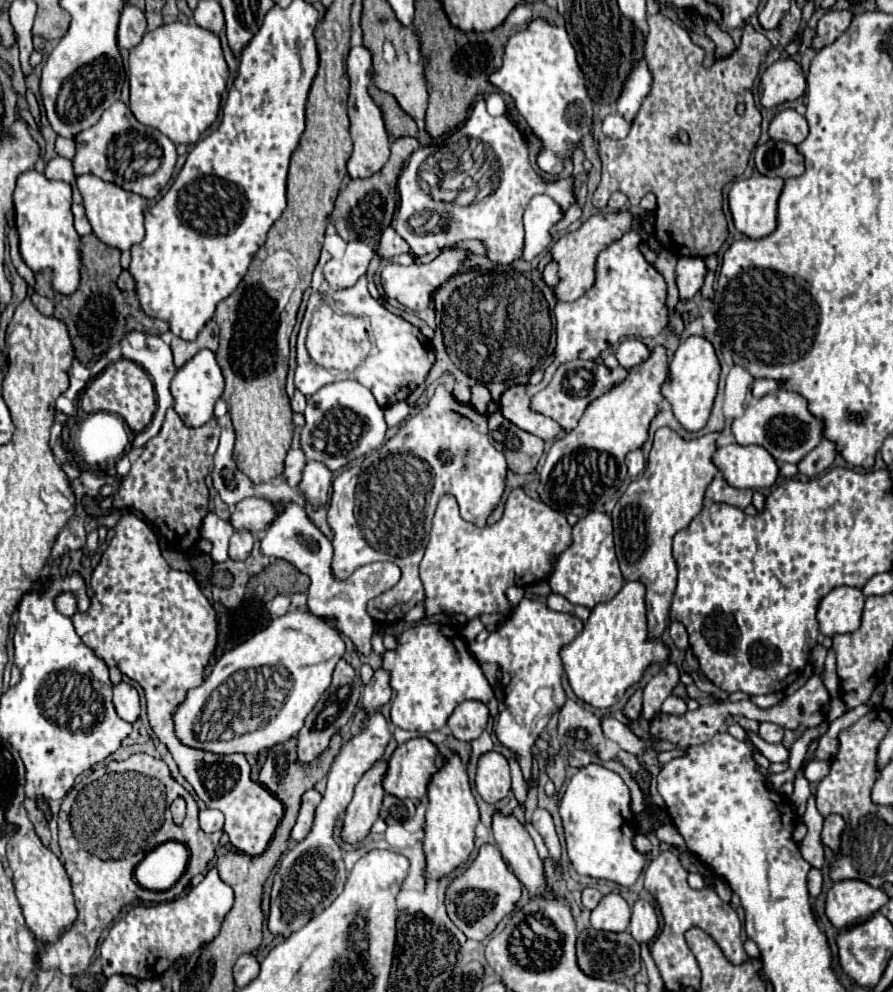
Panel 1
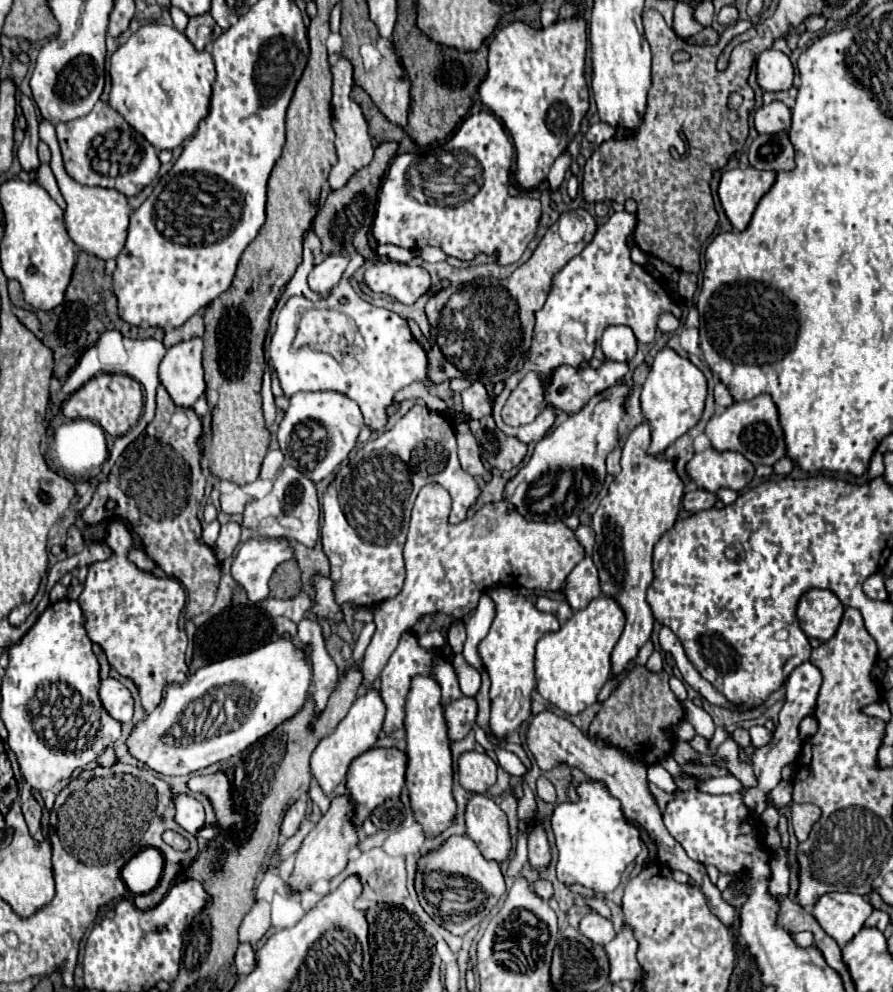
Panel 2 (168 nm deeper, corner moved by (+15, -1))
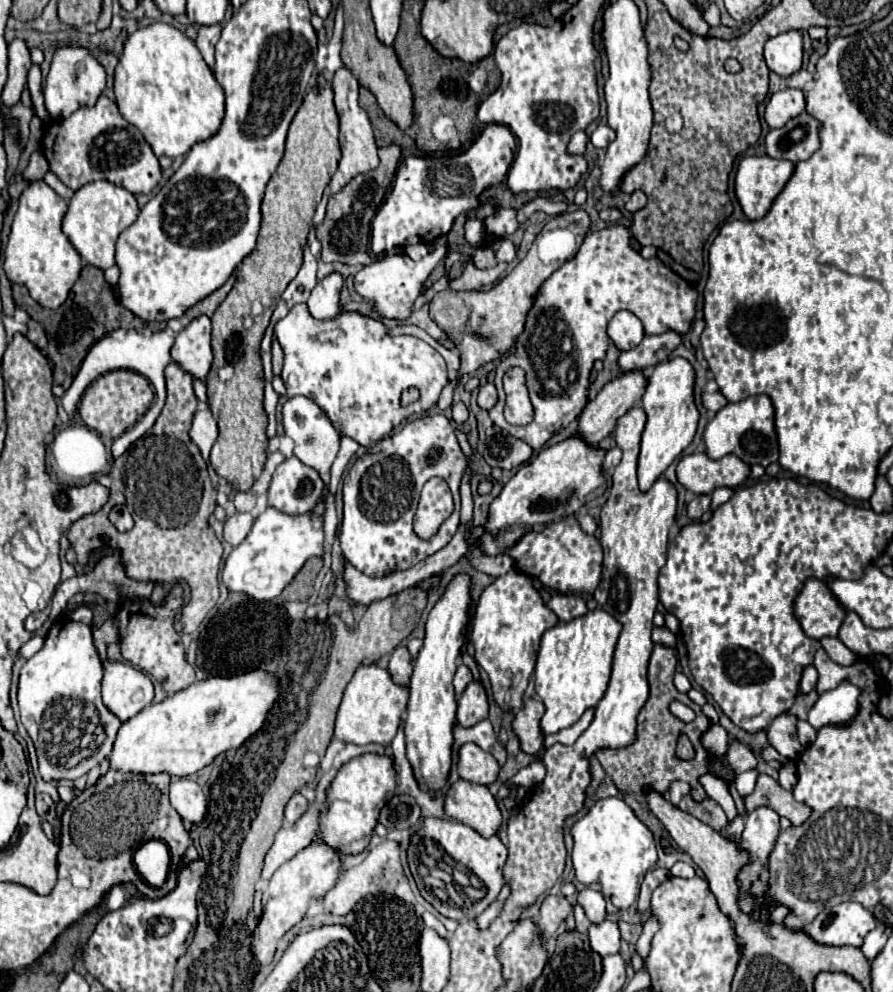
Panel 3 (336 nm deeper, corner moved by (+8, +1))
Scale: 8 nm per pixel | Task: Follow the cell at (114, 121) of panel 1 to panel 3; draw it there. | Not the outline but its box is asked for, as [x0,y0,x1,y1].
[43,95,161,195]

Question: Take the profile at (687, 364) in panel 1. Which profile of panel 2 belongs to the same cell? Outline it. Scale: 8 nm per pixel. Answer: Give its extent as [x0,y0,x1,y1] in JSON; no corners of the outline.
[640,347,706,457]

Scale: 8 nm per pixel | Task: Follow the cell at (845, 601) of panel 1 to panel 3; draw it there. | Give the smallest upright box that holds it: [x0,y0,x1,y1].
[795,579,847,639]

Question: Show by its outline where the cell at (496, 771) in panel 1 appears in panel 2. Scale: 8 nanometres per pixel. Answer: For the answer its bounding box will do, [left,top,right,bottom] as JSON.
[458,751,496,793]

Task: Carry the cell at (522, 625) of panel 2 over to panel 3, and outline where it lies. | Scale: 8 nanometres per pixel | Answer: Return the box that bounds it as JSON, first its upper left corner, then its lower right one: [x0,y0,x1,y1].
[471,571,559,713]

